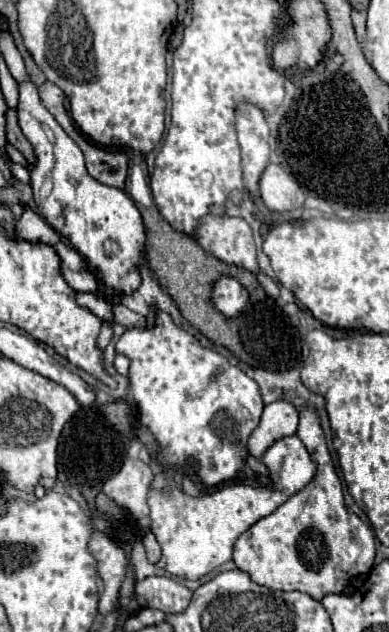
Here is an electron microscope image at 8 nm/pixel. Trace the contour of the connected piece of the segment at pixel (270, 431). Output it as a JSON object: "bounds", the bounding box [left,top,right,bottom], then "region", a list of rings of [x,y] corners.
{"bounds":[248,398,298,458],"region":[[[282,398],[272,404],[266,404],[260,424],[248,440],[250,454],[254,458],[260,458],[268,450],[268,446],[272,446],[276,440],[296,434],[296,428],[298,428],[298,410],[292,402]]]}

